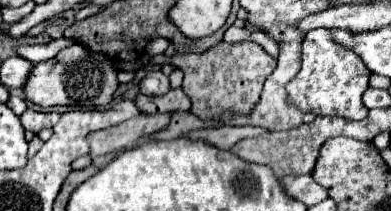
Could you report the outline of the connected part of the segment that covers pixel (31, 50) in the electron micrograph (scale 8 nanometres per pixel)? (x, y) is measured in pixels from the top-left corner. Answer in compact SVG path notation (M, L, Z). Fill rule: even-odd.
M65 37L61 39L55 39L55 41L49 41L47 45L25 45L25 47L19 47L17 53L23 57L23 59L29 59L31 63L37 63L37 61L45 61L45 59L51 59L55 57L61 49L69 47L69 45L75 45L77 41L69 41Z

